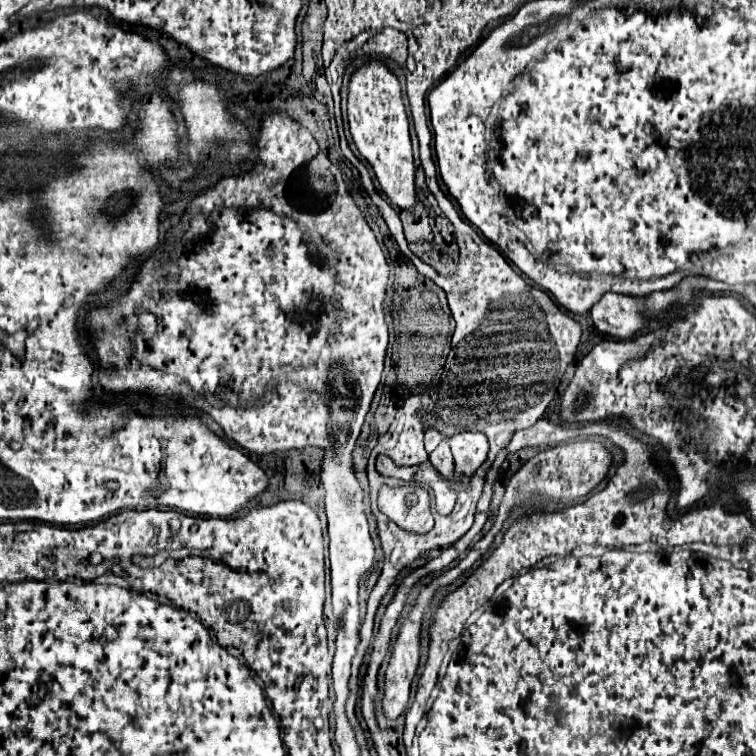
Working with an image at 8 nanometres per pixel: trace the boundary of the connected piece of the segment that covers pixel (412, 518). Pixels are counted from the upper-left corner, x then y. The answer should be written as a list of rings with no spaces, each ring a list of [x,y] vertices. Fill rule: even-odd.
[[[383,486],[379,490],[379,506],[383,506],[383,512],[407,532],[427,534],[433,530],[434,518],[429,506],[429,493],[421,486]],[[413,494],[417,494],[415,502]]]

